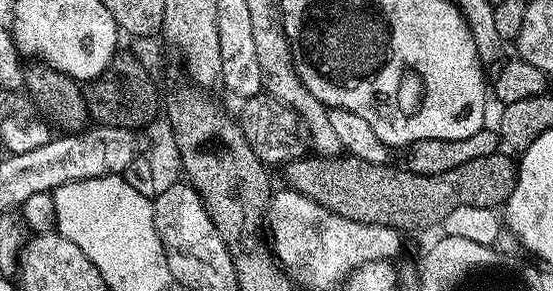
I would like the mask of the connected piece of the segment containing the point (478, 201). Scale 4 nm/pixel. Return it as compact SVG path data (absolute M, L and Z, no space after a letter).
M337 153L331 157L305 157L296 159L292 163L283 164L284 179L289 188L305 195L318 205L330 209L338 217L344 217L355 223L369 223L370 225L382 225L393 227L396 231L428 231L431 227L439 228L462 205L478 205L493 209L507 204L510 193L516 184L517 168L507 159L503 153L497 153L490 157L477 157L474 161L465 161L458 165L458 169L450 169L446 173L434 173L433 175L419 175L407 169L394 171L390 165L362 161L358 157L344 153Z

